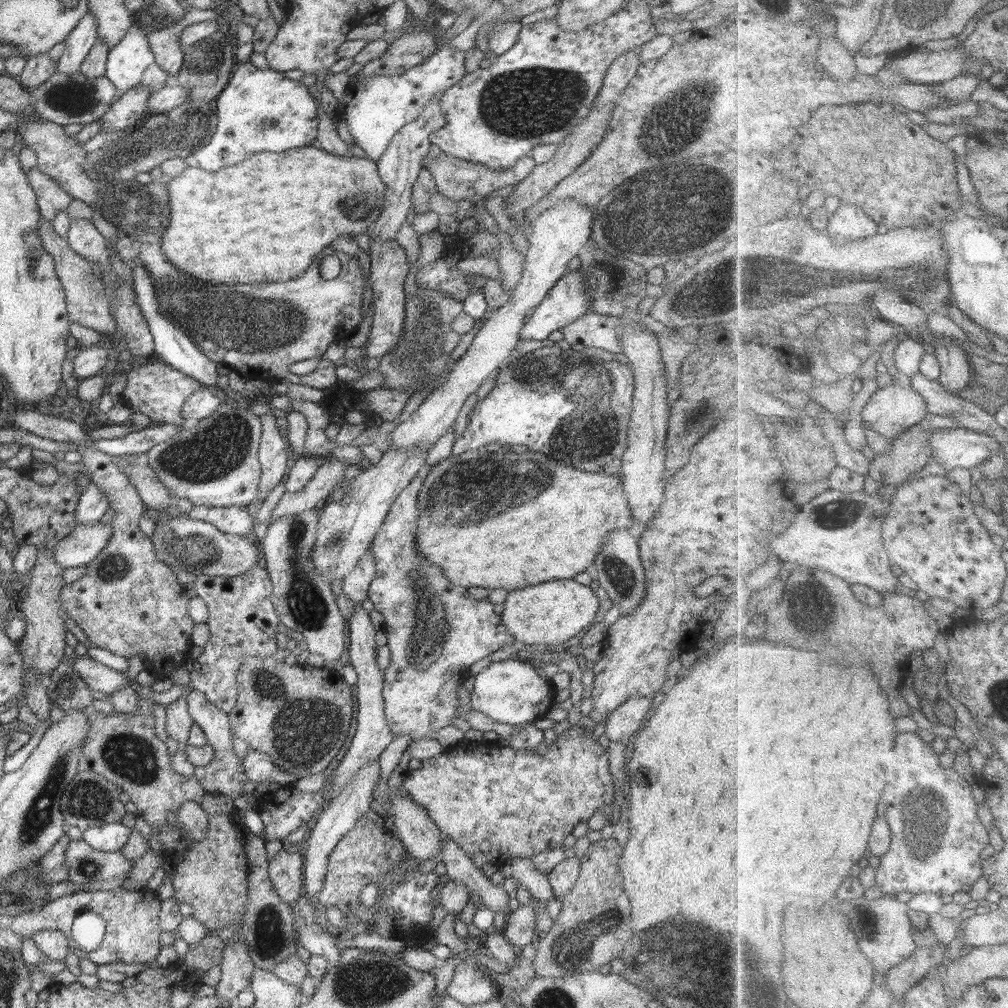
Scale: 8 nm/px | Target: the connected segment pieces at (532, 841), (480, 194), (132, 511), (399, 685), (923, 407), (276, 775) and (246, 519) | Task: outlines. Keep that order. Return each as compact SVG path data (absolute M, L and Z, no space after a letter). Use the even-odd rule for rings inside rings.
M569 725L564 731L565 735L558 735L556 741L552 742L549 748L541 744L535 750L528 750L527 748L516 750L514 747L507 747L499 743L464 739L455 748L452 748L452 750L444 751L429 759L424 759L420 769L409 770L401 788L414 803L420 805L422 809L426 809L428 817L434 821L434 825L438 827L442 836L450 837L458 847L462 848L462 851L465 851L472 857L472 861L474 861L476 867L482 869L482 866L492 862L506 868L507 863L513 858L532 859L534 856L540 854L540 852L563 847L564 839L571 834L574 827L580 824L580 822L587 822L594 815L593 813L600 810L602 806L606 806L614 801L616 796L615 784L608 769L608 753L604 751L604 747L600 743L596 743L592 739L591 731L591 726ZM484 841L490 843L490 851L488 853L480 851L480 845Z
M435 149L431 151L431 155L424 161L424 167L435 180L437 192L442 193L446 198L454 202L469 200L474 204L481 204L486 199L486 196L494 192L494 190L505 186L517 185L532 172L536 165L536 161L532 157L524 156L508 170L492 170L487 166L483 166L483 164L454 158Z
M18 407L10 420L18 429L27 430L39 438L58 443L70 443L78 447L81 462L87 468L89 481L95 484L99 490L107 496L108 506L114 510L114 516L110 522L112 527L111 537L108 544L86 566L80 580L67 584L62 588L60 602L65 608L69 618L82 628L87 638L98 648L104 648L116 656L140 656L144 669L150 671L156 680L169 678L173 670L184 665L194 653L191 644L191 632L195 625L192 617L188 614L188 600L191 595L178 583L172 567L160 562L156 558L151 538L144 535L138 527L140 516L147 510L147 506L140 498L135 486L130 479L114 464L112 457L104 452L98 452L92 448L92 438L82 428L82 423L74 417L60 416L59 414L48 415L38 412L36 409Z
M420 474L399 492L369 544L371 555L374 556L375 575L370 583L367 598L374 604L374 610L378 610L384 616L386 646L391 652L390 665L383 674L382 696L386 720L393 738L397 734L408 734L410 743L431 736L433 732L453 724L459 713L457 690L471 675L470 666L482 660L484 656L492 655L496 650L506 649L516 642L501 623L500 615L494 613L494 604L488 598L472 598L468 590L450 583L439 566L435 566L417 552L417 496L422 483L423 475Z
M891 379L886 387L878 390L864 408L864 422L892 441L930 414L924 396L907 380Z
M248 748L241 765L250 782L277 782L281 786L293 786L300 780L300 777L278 768L269 754L254 749Z
M193 505L189 516L209 522L222 532L234 536L253 536L253 517L245 507L214 508Z

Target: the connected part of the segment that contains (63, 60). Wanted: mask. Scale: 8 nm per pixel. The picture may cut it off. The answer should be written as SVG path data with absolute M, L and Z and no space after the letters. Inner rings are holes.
M88 12L65 38L65 48L57 60L57 71L74 74L88 56L89 50L97 43L98 25L95 16Z

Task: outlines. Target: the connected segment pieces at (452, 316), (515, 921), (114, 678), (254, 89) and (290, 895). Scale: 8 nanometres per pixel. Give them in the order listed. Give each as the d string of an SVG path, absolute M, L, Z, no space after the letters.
M417 288L416 296L408 294L406 296L406 312L404 312L404 330L400 342L394 346L392 352L384 354L380 357L378 362L378 368L376 371L380 372L384 382L383 388L394 389L398 391L410 391L414 389L416 391L431 391L439 388L442 383L444 374L449 371L449 368L455 362L450 357L450 353L458 346L462 336L456 334L452 330L452 323L463 312L463 302L460 300L454 300L454 298L448 298L444 296L443 292Z
M520 905L518 909L507 916L502 929L503 936L516 948L522 948L536 940L539 935L536 925L536 911L531 905Z
M89 655L74 657L71 665L73 670L78 672L79 676L94 691L100 690L100 692L109 695L122 685L128 684L122 672L110 669Z
M249 60L240 62L216 99L217 129L211 141L190 153L185 162L188 167L216 172L246 160L255 152L286 152L305 147L317 138L317 108L307 86L291 80L288 74L257 69Z
M282 849L274 858L268 859L268 863L268 877L274 889L280 899L291 907L302 892L304 862L301 854L299 852L288 853Z

